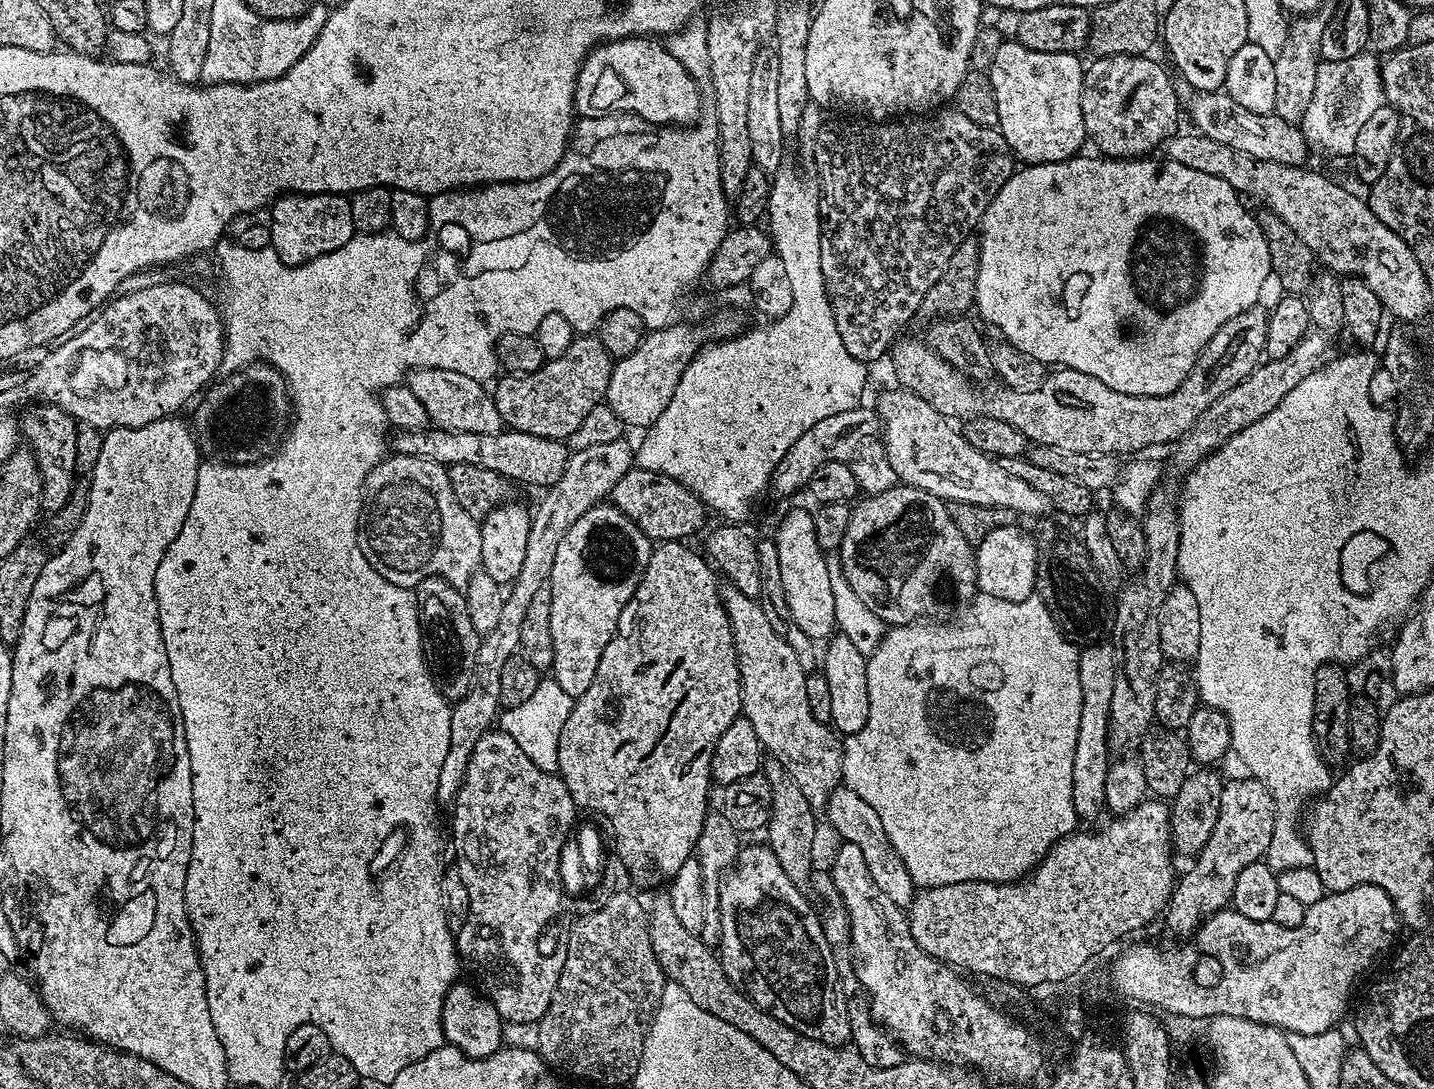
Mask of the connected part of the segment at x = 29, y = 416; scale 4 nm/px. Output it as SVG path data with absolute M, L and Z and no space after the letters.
M32 404L19 413L21 437L26 441L27 447L36 455L42 477L42 498L40 507L45 513L51 514L62 510L66 502L72 497L72 487L76 485L76 428L77 420L66 410L53 404Z

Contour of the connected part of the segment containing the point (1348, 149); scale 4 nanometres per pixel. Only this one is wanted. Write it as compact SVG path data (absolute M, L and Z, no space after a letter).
M1363 51L1339 62L1321 61L1315 75L1314 93L1300 123L1304 139L1328 148L1332 153L1353 155L1357 135L1376 108L1385 103L1381 86L1381 61L1377 55Z

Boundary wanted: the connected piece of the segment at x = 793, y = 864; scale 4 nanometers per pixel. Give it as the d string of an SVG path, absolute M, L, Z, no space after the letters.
M768 758L763 761L762 775L770 782L772 805L766 829L766 843L778 858L782 870L786 870L786 878L794 882L801 890L809 887L809 880L814 871L812 851L816 848L816 816L817 813L806 802L806 794L798 790L798 785L782 766L782 762Z

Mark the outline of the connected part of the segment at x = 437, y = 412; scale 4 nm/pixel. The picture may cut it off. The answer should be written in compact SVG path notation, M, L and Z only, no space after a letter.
M414 368L408 373L406 383L408 391L418 397L422 406L426 406L426 414L435 427L470 434L501 431L502 421L498 406L492 401L489 389L481 381L466 378L466 374L457 374L449 368Z

